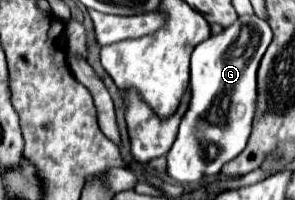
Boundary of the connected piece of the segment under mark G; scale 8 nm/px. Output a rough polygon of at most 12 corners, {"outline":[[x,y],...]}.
{"outline":[[239,16],[191,56],[189,108],[167,154],[181,184],[245,150],[263,18]]}

